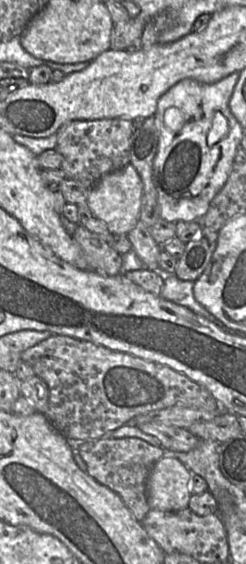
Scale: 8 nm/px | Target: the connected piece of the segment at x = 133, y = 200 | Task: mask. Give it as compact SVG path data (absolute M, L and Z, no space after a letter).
M131 164L102 177L89 190L87 204L92 213L103 221L111 234L128 235L139 222L143 195L142 180Z

